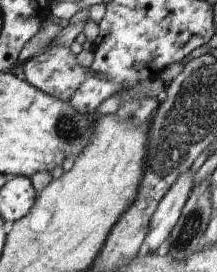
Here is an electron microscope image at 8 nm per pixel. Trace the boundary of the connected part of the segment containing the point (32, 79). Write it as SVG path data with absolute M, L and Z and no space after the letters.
M52 46L44 49L27 60L22 69L24 75L26 75L26 80L41 89L42 93L49 93L52 97L57 97L60 101L67 102L81 88L82 83L86 81L86 77L92 77L88 67L78 64L76 55L74 55L70 47Z

